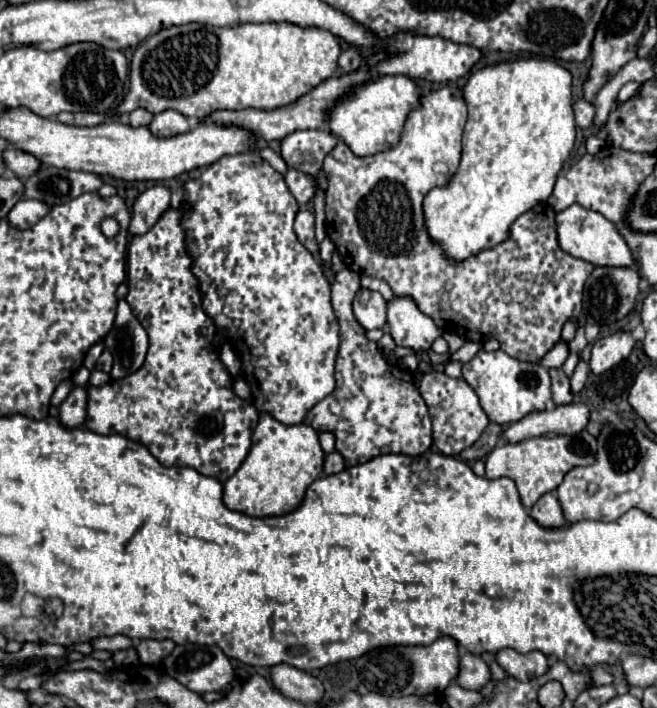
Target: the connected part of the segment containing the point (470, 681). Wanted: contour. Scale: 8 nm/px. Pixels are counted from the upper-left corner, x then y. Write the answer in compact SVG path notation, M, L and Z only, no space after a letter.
M464 652L460 656L460 676L456 678L456 682L462 688L480 690L486 682L490 682L490 678L490 666L480 656L472 652Z

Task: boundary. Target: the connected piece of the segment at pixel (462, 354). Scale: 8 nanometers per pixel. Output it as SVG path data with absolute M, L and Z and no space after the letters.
M468 340L460 350L456 350L456 352L450 354L450 360L470 362L470 360L480 352L480 350L482 350L482 344L480 344L480 342L472 342L472 340Z

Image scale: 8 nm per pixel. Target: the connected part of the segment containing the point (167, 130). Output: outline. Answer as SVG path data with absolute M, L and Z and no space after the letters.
M168 110L168 112L160 112L154 116L154 120L150 122L148 130L158 136L158 138L170 138L176 134L184 134L190 130L188 120L176 112L176 110Z

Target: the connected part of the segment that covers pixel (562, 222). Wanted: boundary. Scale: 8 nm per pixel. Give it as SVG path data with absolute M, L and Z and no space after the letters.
M572 204L572 208L566 208L564 212L556 214L556 230L558 230L560 248L574 258L586 260L594 266L618 266L618 268L636 266L630 246L620 236L620 232L616 232L616 226L610 220L606 220L604 216L600 216L600 212Z

